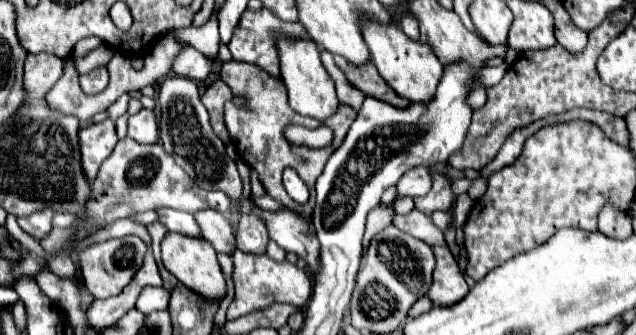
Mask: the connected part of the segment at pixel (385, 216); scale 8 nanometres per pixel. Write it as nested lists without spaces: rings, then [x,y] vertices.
[[[375,208],[369,216],[367,216],[367,228],[365,228],[365,236],[363,236],[363,252],[369,248],[369,242],[373,240],[373,236],[377,234],[377,232],[381,232],[387,224],[391,224],[391,212],[387,210],[379,210],[379,208]]]

